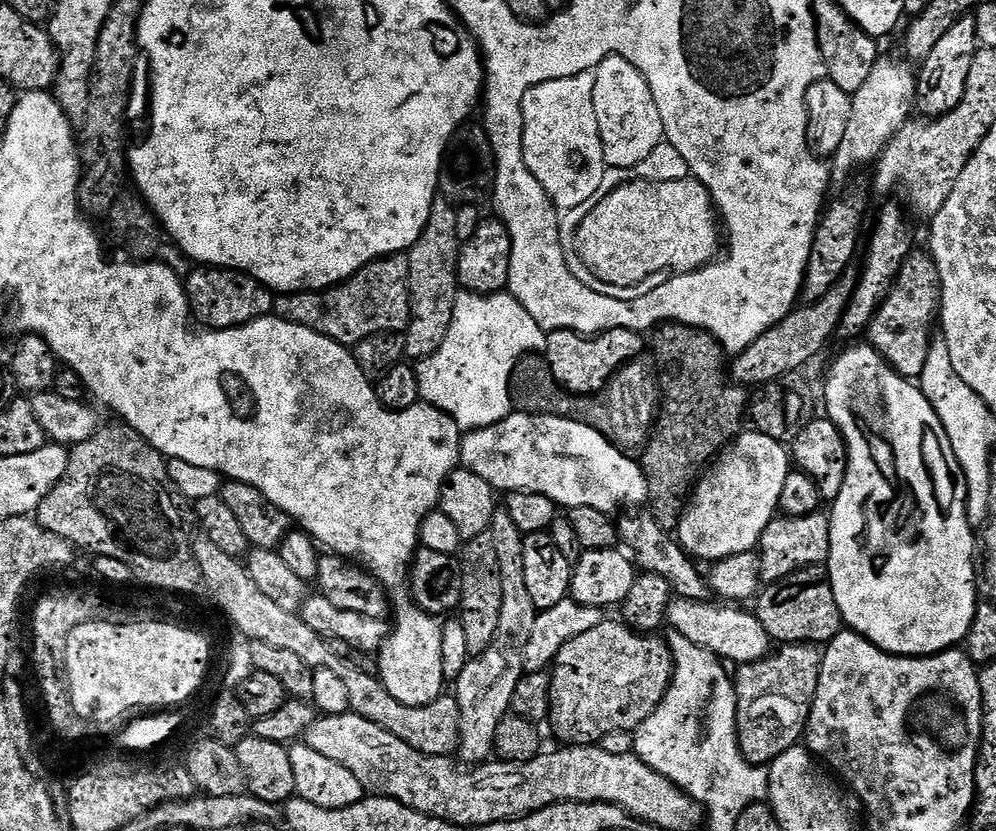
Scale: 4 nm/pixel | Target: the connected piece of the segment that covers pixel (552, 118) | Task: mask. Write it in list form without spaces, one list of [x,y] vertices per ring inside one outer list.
[[[589,70],[570,78],[542,82],[529,90],[530,95],[524,100],[526,166],[542,182],[553,206],[561,213],[589,201],[597,193],[606,169],[594,114],[594,80],[595,74]]]

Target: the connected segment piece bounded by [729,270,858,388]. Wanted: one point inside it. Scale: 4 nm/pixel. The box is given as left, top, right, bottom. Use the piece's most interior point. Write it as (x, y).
(801, 336)

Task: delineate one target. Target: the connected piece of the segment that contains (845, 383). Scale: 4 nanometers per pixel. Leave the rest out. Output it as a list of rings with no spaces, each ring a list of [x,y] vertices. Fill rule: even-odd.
[[[871,343],[856,344],[848,348],[832,364],[828,372],[828,381],[824,384],[824,404],[828,407],[827,419],[833,420],[844,436],[848,447],[848,470],[846,482],[838,498],[831,501],[830,515],[830,554],[828,555],[828,577],[834,590],[834,602],[838,602],[840,619],[851,631],[878,646],[891,656],[935,656],[938,652],[946,652],[963,645],[968,638],[968,631],[974,622],[974,614],[978,603],[976,573],[978,571],[978,536],[970,526],[966,514],[966,498],[968,487],[962,466],[954,454],[954,446],[950,446],[950,438],[946,438],[946,430],[930,402],[913,381],[900,376],[882,358],[877,348]]]

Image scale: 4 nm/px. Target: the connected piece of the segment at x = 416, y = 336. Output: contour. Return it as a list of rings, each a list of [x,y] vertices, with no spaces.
[[[436,199],[430,210],[430,218],[426,222],[426,230],[422,230],[418,242],[407,253],[412,321],[406,329],[406,352],[409,357],[413,356],[411,359],[416,362],[433,356],[442,346],[442,342],[446,342],[446,334],[450,330],[458,291],[456,267],[460,261],[462,247],[458,230],[454,230],[455,221],[456,208],[453,201]]]

